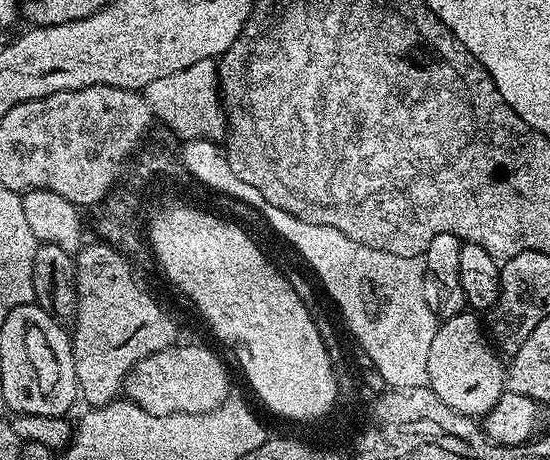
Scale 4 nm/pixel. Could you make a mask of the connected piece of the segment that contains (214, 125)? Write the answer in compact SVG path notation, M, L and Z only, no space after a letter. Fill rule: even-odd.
M215 59L200 60L180 72L172 72L172 76L160 76L160 80L152 80L144 91L144 97L151 115L158 118L174 134L179 134L182 140L201 142L203 140L215 144L221 143L226 136L226 112L222 109L220 91L218 88L218 67Z

